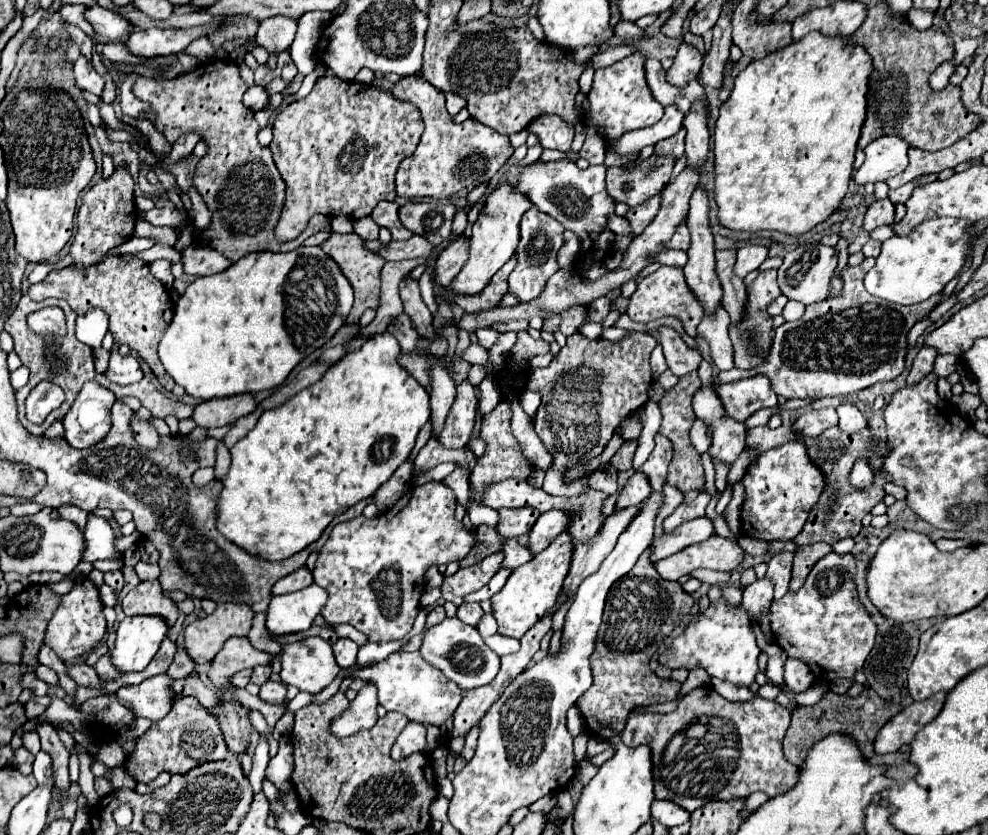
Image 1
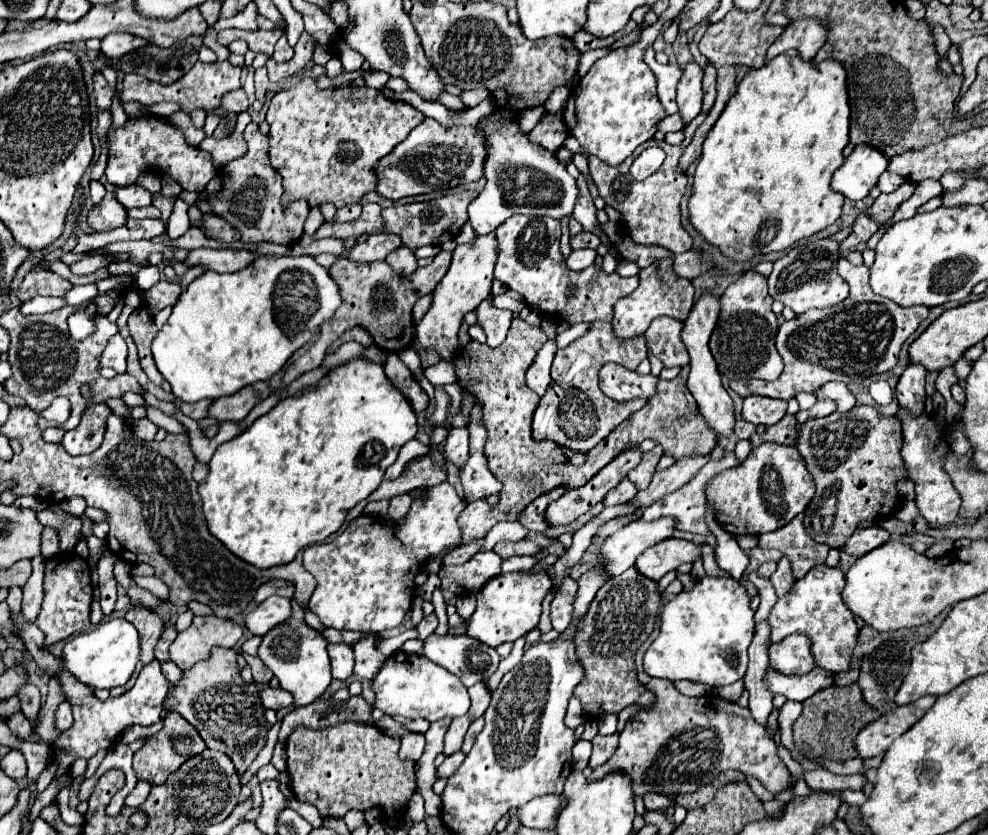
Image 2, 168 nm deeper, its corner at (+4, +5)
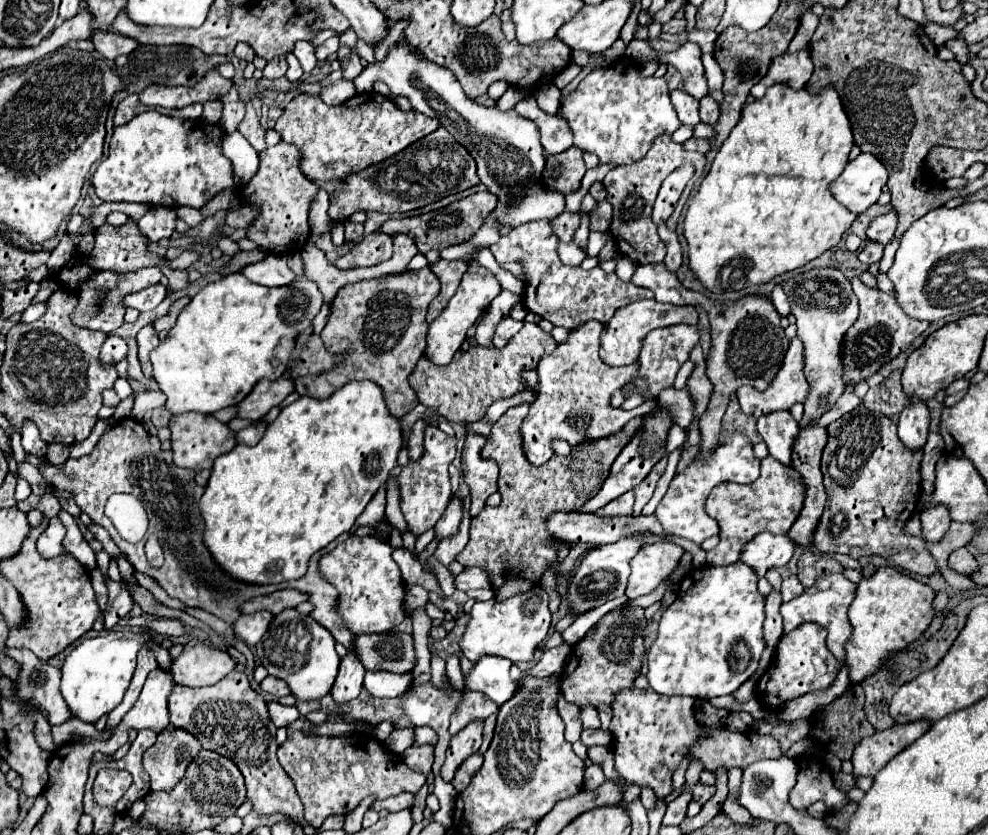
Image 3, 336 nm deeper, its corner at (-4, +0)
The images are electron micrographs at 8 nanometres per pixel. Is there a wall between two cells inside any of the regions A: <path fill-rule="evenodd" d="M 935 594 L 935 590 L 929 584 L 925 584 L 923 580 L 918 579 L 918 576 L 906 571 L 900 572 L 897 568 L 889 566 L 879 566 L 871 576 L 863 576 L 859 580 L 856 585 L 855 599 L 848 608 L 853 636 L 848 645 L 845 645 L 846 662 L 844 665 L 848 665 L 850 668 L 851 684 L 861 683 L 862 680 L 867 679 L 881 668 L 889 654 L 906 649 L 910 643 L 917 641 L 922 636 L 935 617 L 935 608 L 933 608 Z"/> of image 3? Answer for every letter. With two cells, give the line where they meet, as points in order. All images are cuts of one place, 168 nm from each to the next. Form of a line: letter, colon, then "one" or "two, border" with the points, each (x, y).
A: one

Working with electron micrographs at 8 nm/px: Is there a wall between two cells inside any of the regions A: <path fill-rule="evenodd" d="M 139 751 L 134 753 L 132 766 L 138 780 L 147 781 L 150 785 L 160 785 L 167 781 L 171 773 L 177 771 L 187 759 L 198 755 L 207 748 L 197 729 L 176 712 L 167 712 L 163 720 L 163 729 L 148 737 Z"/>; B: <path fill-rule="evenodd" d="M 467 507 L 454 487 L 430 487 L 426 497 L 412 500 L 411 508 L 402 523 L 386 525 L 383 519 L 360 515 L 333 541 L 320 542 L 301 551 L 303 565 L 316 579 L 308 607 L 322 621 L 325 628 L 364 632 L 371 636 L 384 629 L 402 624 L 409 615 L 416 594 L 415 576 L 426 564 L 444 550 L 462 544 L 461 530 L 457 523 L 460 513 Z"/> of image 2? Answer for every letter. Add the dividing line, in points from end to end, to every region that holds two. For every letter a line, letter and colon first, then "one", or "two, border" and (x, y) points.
A: one
B: one

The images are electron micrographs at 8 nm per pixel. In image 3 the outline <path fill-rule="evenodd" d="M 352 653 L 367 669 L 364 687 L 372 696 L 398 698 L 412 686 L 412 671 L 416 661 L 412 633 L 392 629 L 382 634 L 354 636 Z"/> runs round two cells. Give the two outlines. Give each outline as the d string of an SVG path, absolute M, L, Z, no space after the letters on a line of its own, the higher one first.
M395 629L382 634L354 636L352 653L367 671L382 669L392 673L412 672L416 661L412 633Z
M377 669L366 672L364 687L375 697L398 698L412 686L412 679L412 672L392 673Z

